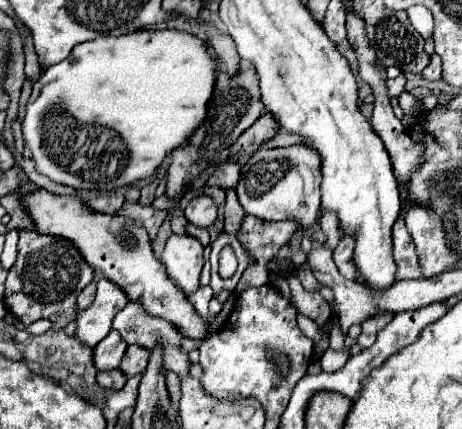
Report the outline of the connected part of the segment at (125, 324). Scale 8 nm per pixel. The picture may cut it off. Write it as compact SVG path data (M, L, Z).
M128 303L112 323L112 329L122 335L122 339L132 345L140 345L148 351L152 351L156 345L162 347L162 365L166 371L174 371L178 375L188 375L188 353L180 351L182 335L178 329L166 319L158 319L152 315L146 315L138 303Z

